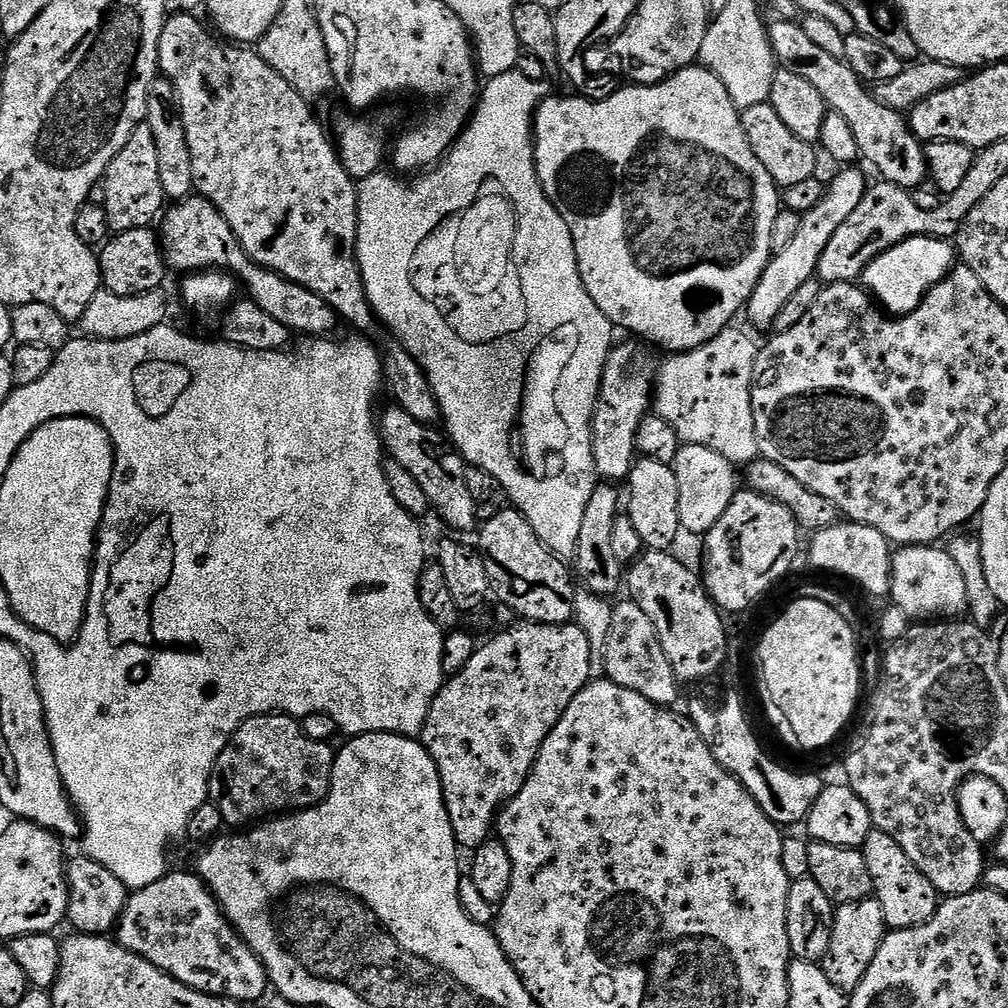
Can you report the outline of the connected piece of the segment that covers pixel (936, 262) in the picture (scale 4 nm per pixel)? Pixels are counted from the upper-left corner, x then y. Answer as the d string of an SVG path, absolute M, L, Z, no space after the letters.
M933 236L910 238L882 253L870 266L866 266L862 284L885 313L893 317L905 316L924 301L924 296L935 284L948 276L957 260L957 249L949 241Z

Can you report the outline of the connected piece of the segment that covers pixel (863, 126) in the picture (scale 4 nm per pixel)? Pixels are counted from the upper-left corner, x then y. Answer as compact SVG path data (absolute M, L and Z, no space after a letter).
M776 18L776 21L768 24L768 37L777 65L790 70L790 74L799 74L801 78L806 78L806 82L811 82L814 90L822 94L829 109L846 118L854 138L858 141L861 157L865 161L868 159L880 171L881 181L896 184L899 188L919 189L923 185L920 183L923 180L925 183L930 173L924 144L912 133L911 123L901 113L882 106L882 102L876 100L875 95L841 57L826 54L826 50L814 46L814 42L810 42L806 35L806 30L799 23L791 24L792 22L788 18Z

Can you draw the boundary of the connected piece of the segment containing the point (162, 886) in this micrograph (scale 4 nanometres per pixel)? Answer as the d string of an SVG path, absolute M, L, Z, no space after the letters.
M172 870L168 875L158 878L158 882L135 889L129 895L124 912L120 915L114 936L123 948L146 958L154 966L158 966L158 970L162 970L167 976L173 976L175 980L195 992L208 992L212 996L223 996L225 1000L243 1002L243 1000L260 1000L264 996L264 991L269 991L270 981L264 963L236 933L220 908L220 903L195 871Z

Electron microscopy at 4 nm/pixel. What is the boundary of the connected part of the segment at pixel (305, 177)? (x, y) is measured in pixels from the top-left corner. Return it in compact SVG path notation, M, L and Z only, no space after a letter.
M172 14L165 19L162 38L160 39L160 67L163 79L171 81L173 90L176 92L175 107L178 115L185 127L186 140L189 144L190 161L193 162L193 182L195 191L201 196L205 196L210 203L220 211L230 222L238 242L246 254L253 262L262 265L264 268L274 270L280 276L284 276L290 282L298 286L306 286L306 290L314 290L328 305L336 311L337 317L348 324L353 324L355 331L360 334L368 334L372 327L377 327L378 321L372 311L372 303L368 300L368 295L364 289L364 279L360 273L360 264L356 261L356 227L358 226L358 191L357 181L344 169L344 164L340 160L340 153L337 145L333 143L324 133L322 125L316 121L316 116L312 113L313 105L286 82L267 62L260 56L259 51L249 50L244 46L233 46L228 42L221 42L211 31L207 32L192 14Z

